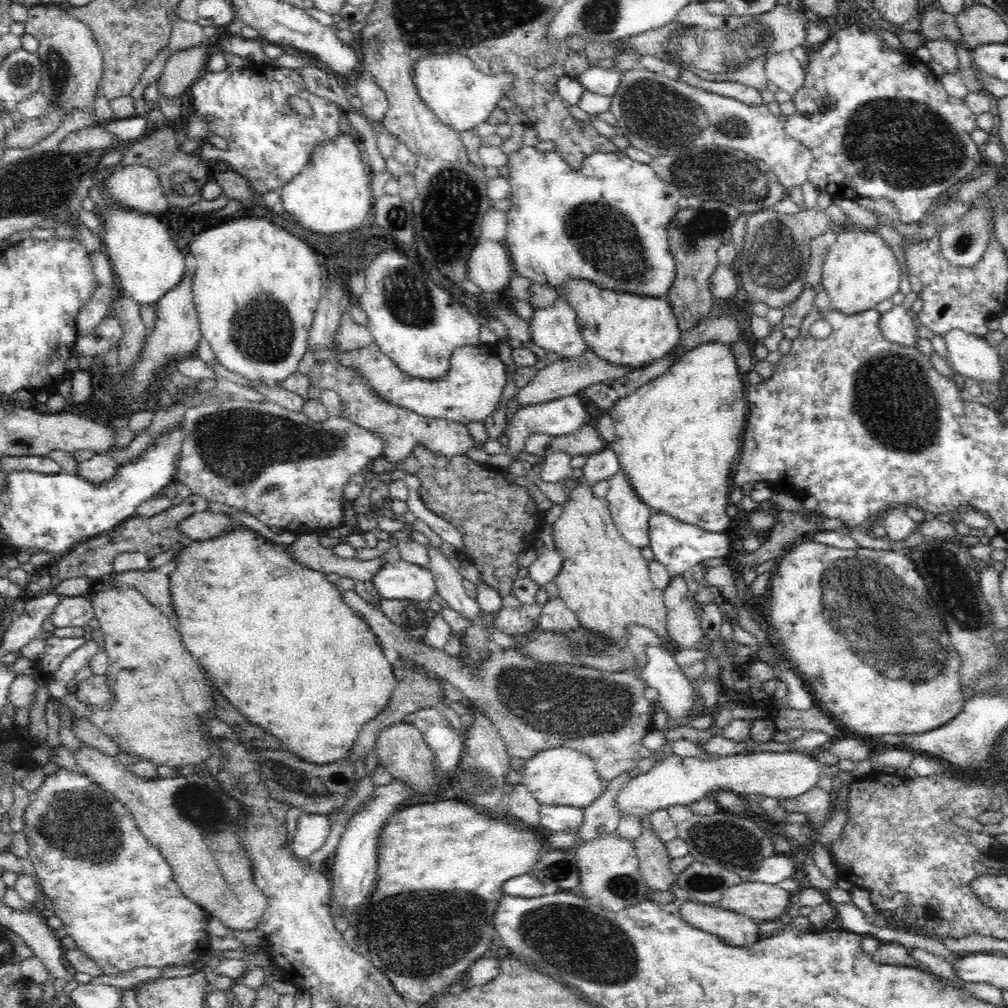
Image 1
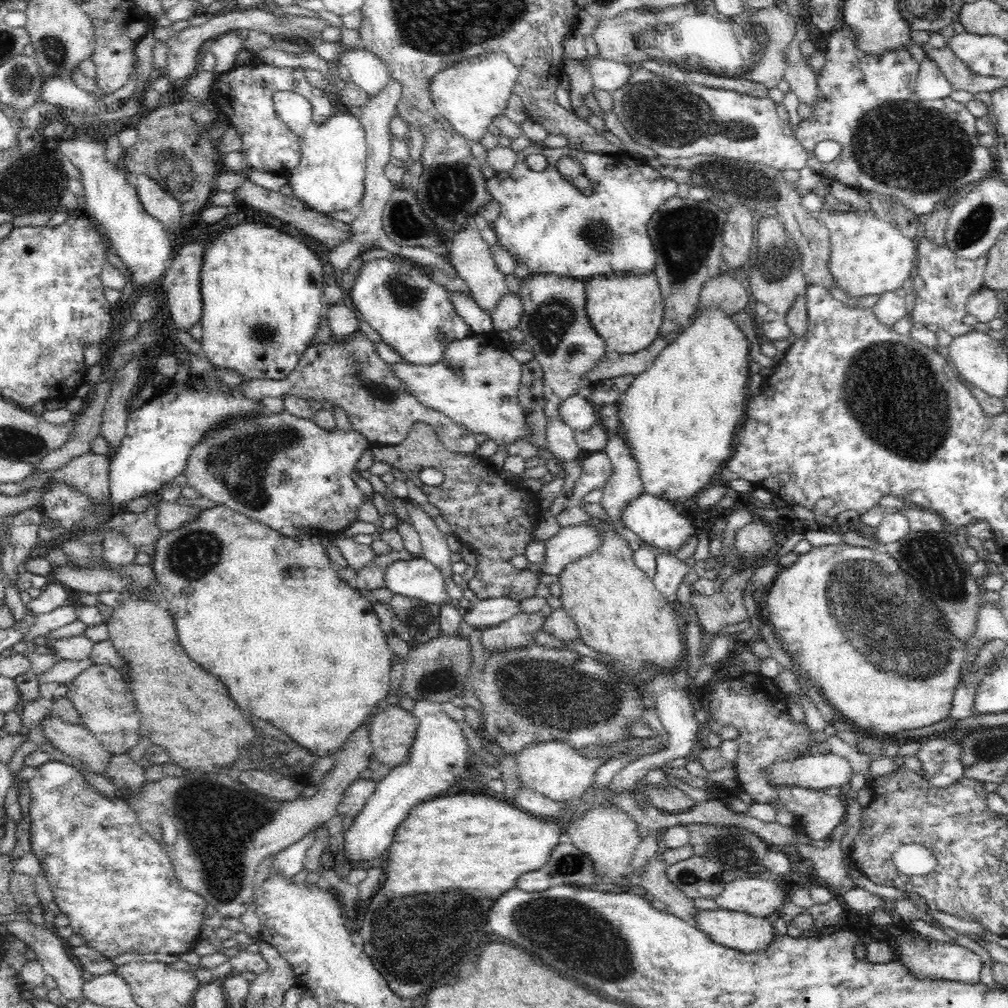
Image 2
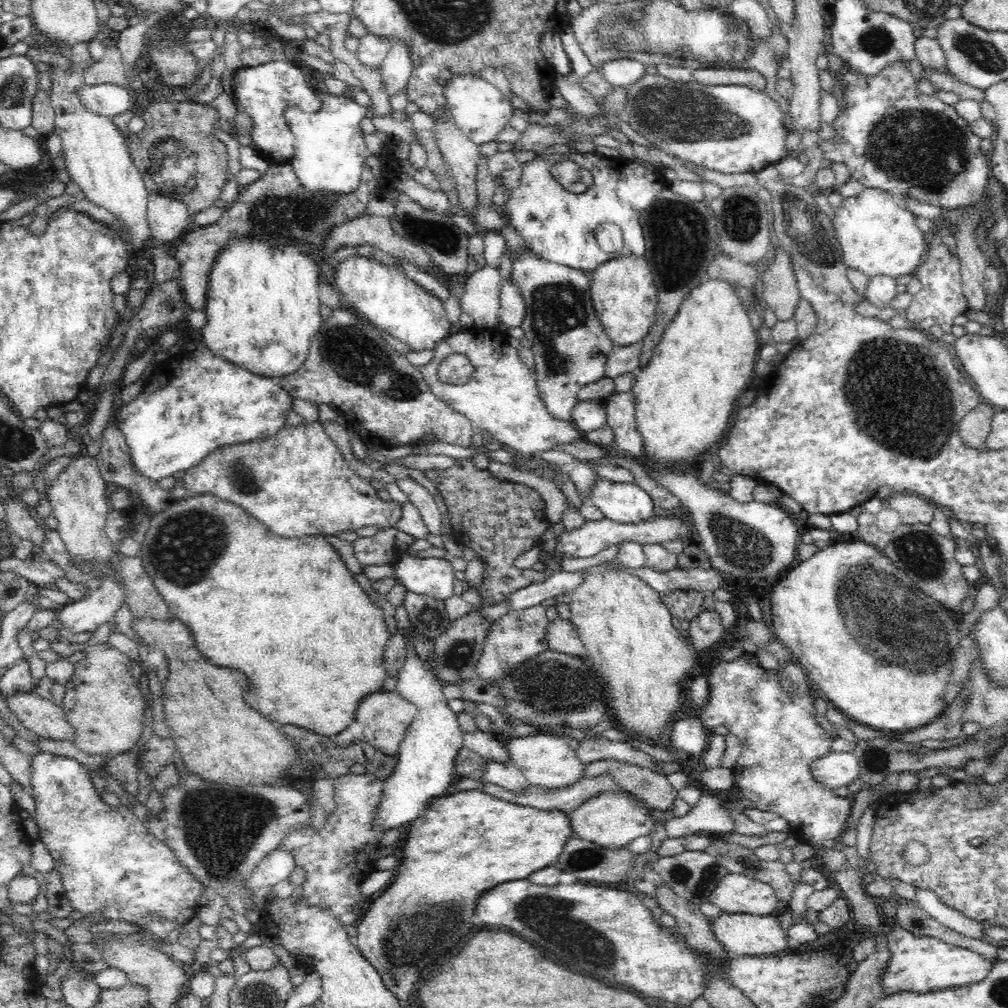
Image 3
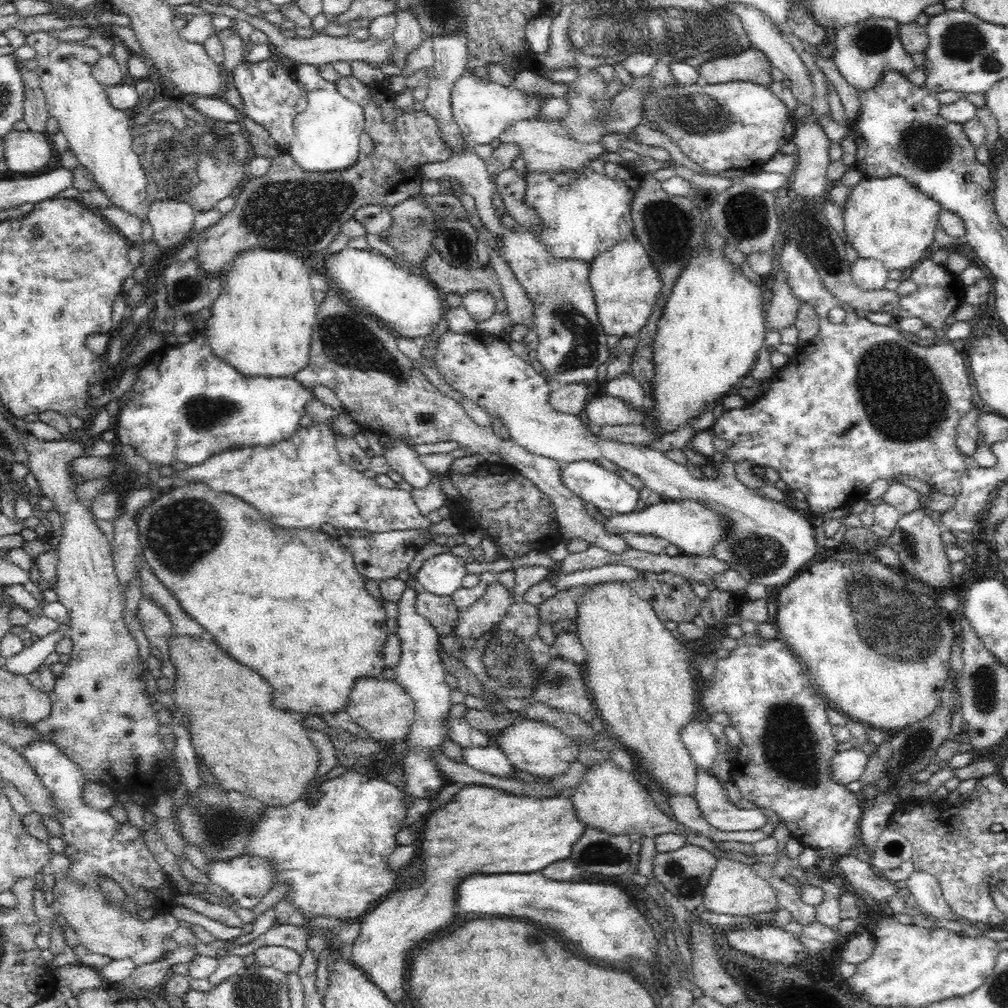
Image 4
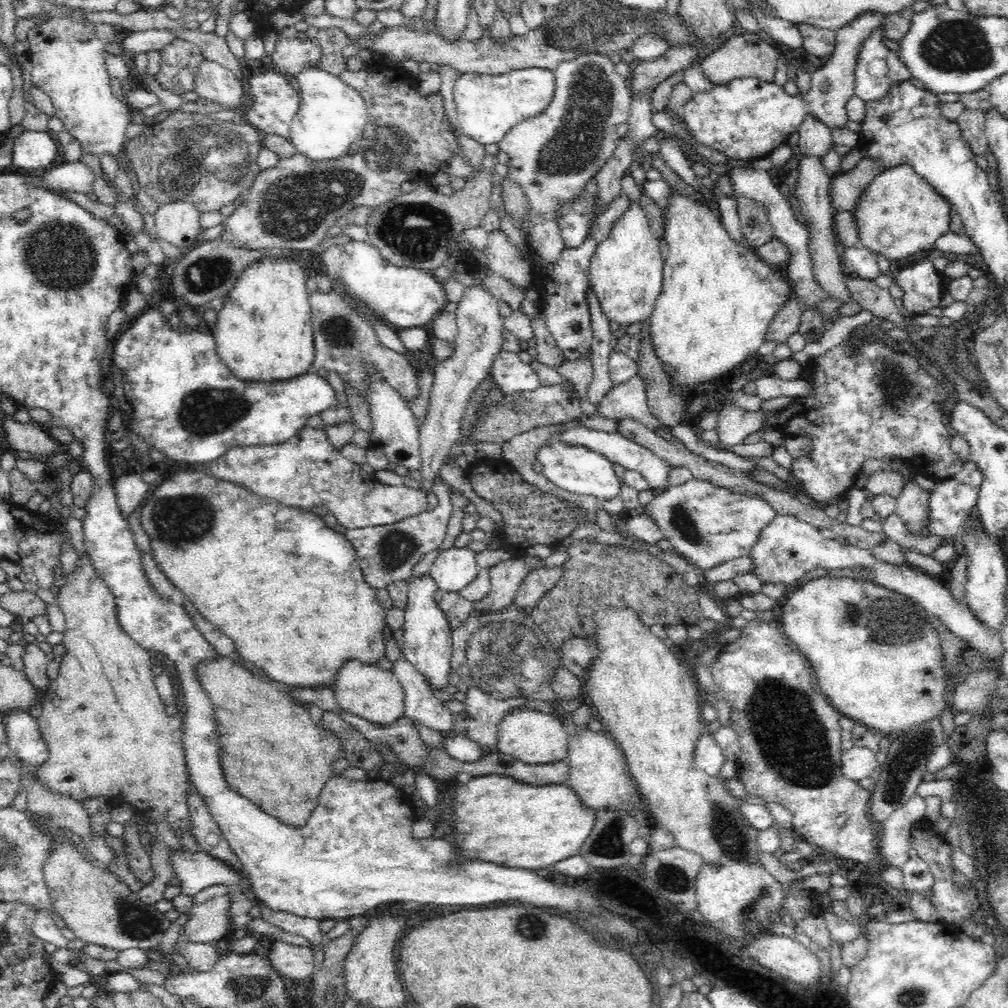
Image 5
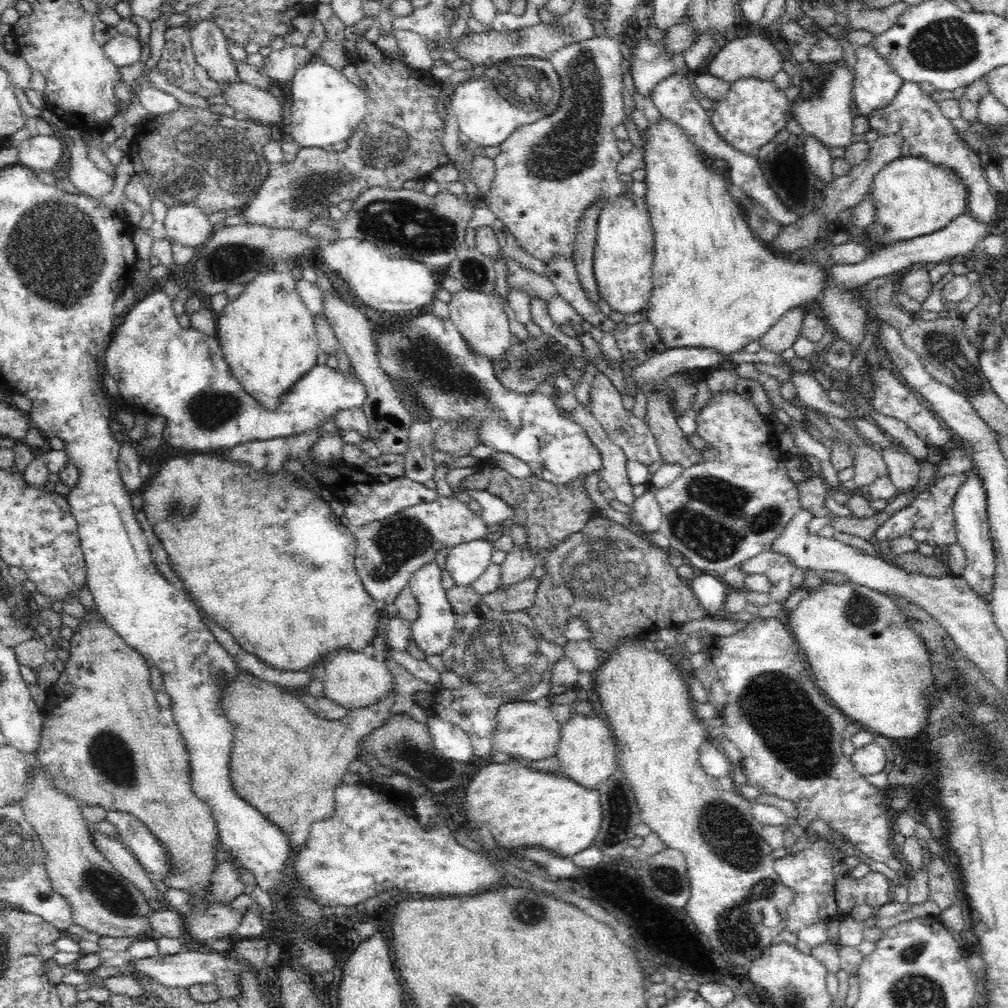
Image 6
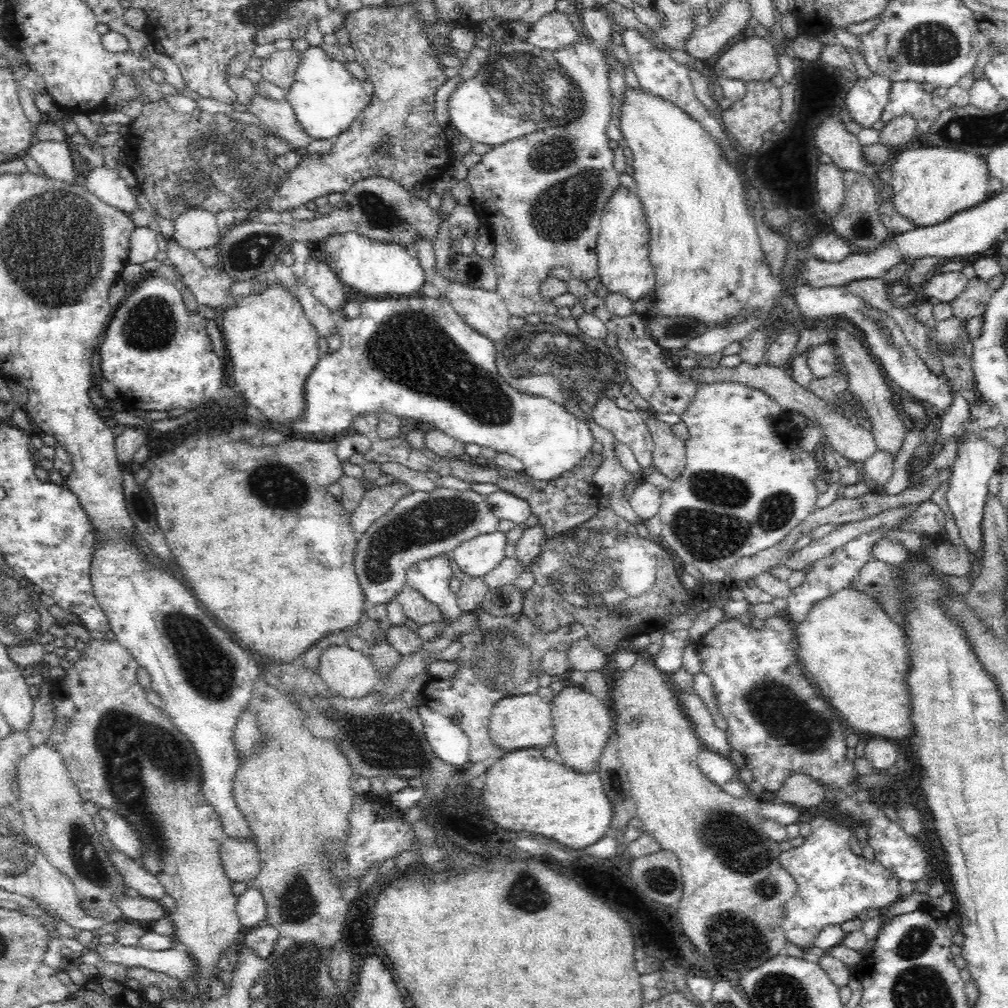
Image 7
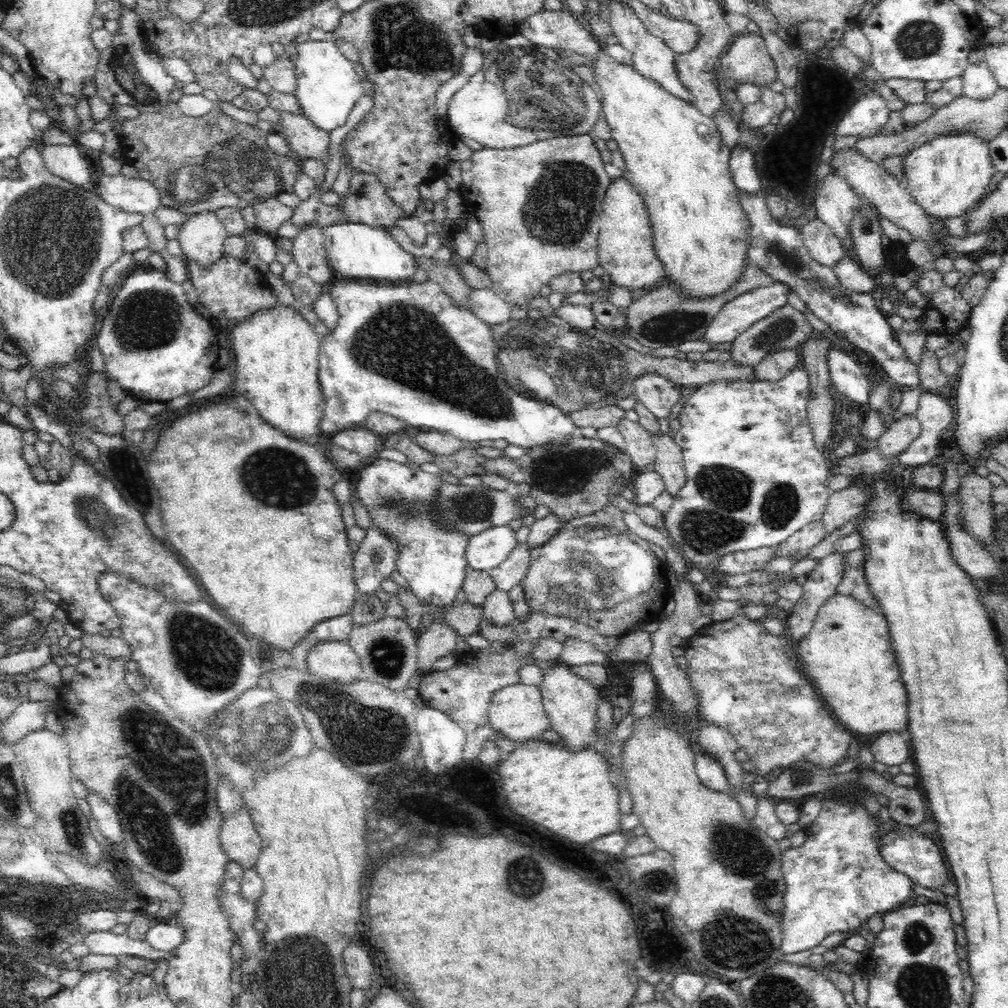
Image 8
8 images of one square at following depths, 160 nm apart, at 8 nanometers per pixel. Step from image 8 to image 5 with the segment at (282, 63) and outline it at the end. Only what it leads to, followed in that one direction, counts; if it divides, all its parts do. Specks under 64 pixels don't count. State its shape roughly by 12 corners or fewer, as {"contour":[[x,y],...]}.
{"contour":[[284,38],[270,54],[276,71],[291,77],[316,66],[322,54],[316,39]]}

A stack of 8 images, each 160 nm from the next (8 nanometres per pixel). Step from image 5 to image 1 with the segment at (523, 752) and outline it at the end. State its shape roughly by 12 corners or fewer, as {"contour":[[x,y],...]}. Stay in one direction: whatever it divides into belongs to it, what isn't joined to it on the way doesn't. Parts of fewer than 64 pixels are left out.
{"contour":[[564,746],[517,765],[548,805],[581,809],[604,791],[592,757]]}

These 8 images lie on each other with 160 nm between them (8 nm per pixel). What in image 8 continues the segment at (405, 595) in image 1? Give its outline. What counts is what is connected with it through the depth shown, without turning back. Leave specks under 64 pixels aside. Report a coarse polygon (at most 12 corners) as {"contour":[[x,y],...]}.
{"contour":[[509,525],[471,536],[469,568],[490,573],[518,544]]}

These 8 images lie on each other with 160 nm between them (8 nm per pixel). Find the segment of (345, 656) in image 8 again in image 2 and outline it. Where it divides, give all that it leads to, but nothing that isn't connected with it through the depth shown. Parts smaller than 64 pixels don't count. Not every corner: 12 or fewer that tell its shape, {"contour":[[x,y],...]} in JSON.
{"contour":[[399,706],[371,714],[374,756],[406,762],[418,719]]}

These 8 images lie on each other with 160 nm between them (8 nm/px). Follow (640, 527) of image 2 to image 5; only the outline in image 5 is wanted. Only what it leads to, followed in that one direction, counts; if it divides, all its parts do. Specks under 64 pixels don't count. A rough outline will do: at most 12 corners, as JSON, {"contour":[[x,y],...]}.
{"contour":[[550,442],[541,476],[600,503],[621,492],[615,464],[587,446]]}

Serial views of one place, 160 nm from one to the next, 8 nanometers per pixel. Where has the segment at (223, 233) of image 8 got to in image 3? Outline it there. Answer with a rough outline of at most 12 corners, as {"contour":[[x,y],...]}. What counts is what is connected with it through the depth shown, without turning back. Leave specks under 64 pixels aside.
{"contour":[[148,194],[152,240],[182,238],[192,228],[187,204]]}

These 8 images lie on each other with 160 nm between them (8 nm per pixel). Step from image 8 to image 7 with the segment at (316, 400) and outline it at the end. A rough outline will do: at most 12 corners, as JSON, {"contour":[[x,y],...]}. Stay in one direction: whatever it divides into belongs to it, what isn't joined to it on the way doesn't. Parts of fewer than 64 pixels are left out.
{"contour":[[273,280],[221,311],[230,382],[268,422],[306,412],[321,357]]}

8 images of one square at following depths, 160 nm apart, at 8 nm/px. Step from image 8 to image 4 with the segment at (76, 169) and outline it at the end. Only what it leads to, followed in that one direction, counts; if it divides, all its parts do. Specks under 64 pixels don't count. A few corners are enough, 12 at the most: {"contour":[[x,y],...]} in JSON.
{"contour":[[12,129],[4,158],[12,172],[36,172],[54,151],[41,132]]}

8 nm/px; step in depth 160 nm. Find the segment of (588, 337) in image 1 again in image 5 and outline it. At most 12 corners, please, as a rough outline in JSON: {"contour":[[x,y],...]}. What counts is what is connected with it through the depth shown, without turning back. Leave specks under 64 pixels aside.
{"contour":[[630,201],[590,259],[602,313],[644,323],[662,286],[660,240]]}

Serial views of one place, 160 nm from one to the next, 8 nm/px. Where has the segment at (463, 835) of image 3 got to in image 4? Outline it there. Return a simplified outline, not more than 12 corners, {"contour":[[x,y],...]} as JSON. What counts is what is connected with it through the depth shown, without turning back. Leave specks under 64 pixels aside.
{"contour":[[461,786],[420,836],[426,878],[347,955],[397,1005],[466,874],[538,872],[587,829],[571,797]]}

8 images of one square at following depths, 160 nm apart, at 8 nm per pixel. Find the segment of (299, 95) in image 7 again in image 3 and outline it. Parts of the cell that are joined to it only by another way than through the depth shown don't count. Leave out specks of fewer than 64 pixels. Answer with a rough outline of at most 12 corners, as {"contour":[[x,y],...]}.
{"contour":[[320,92],[284,118],[306,189],[348,194],[370,155],[365,105]]}

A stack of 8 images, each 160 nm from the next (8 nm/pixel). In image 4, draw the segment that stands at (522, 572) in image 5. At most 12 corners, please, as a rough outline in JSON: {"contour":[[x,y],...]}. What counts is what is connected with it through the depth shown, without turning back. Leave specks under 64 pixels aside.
{"contour":[[490,585],[453,631],[468,649],[500,622],[514,592]]}

